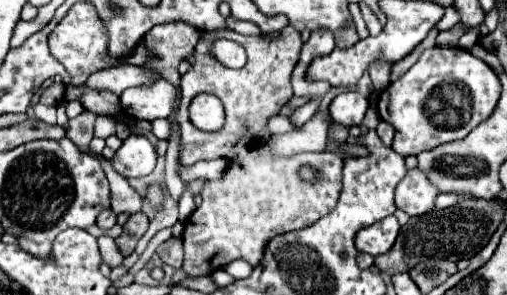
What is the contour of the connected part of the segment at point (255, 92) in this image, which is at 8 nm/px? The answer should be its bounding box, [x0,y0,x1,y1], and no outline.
[177,25,343,277]

